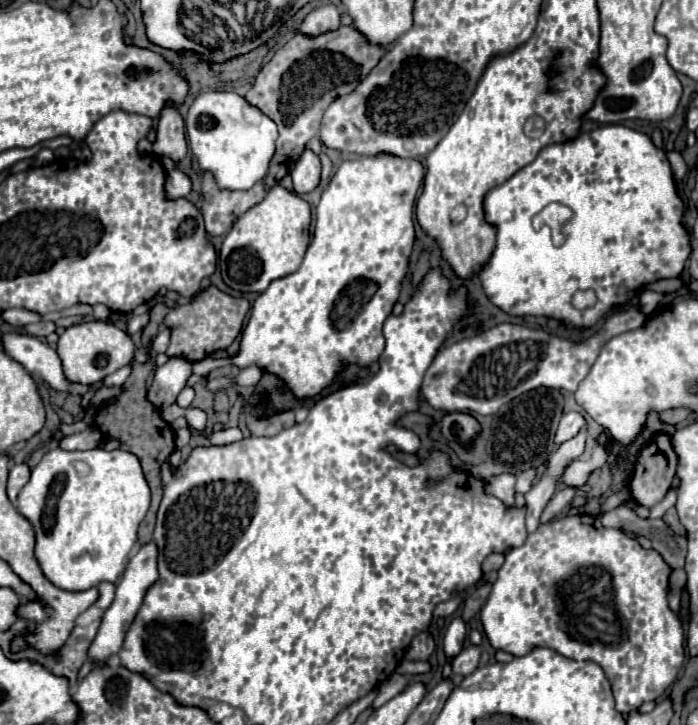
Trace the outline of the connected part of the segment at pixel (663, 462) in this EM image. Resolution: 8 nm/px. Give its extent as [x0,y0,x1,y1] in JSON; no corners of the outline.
[629,436,677,508]

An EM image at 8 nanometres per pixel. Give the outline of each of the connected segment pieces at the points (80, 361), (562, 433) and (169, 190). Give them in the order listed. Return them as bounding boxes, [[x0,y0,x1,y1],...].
[[57,320,135,384],[555,412,585,446],[165,168,191,200]]

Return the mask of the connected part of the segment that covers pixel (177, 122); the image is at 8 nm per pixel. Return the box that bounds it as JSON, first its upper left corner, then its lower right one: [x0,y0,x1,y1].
[153,102,187,162]

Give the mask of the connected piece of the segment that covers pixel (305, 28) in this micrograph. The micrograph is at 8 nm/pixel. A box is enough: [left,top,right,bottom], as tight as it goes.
[295,4,341,38]

